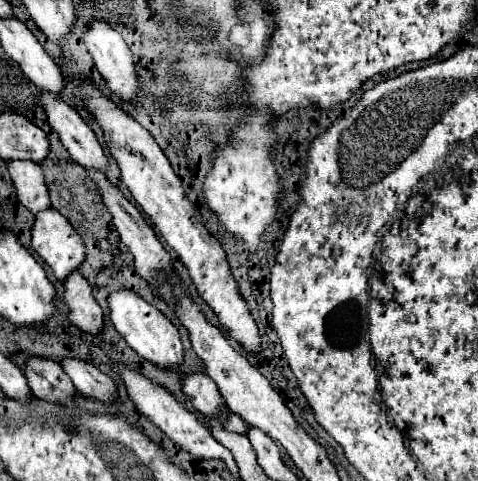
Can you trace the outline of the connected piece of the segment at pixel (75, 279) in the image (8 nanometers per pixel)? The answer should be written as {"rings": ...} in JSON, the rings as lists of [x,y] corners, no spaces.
{"rings":[[[73,270],[63,282],[63,300],[69,306],[69,322],[79,326],[85,332],[97,334],[103,326],[103,310],[95,302],[87,280]]]}

